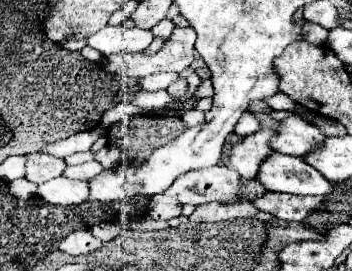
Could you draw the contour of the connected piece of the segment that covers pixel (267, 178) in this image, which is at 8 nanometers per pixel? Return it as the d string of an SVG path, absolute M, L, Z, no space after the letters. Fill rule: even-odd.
M273 152L267 156L257 172L257 180L267 192L287 192L297 196L325 196L333 190L313 166L305 166L297 156Z

